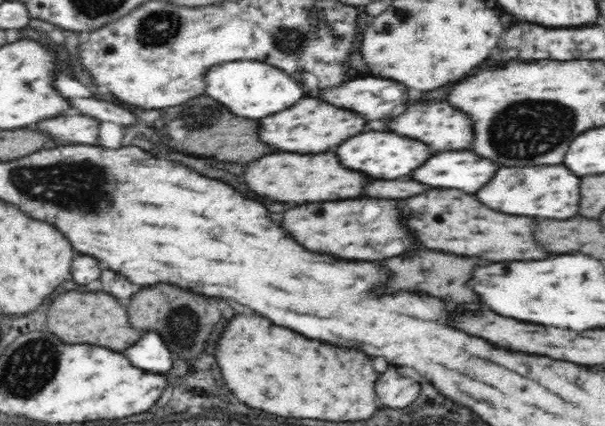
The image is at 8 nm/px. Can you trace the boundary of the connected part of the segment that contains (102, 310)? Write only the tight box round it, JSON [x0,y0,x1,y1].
[46,291,142,351]

